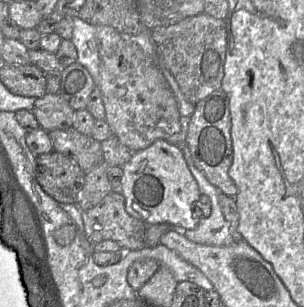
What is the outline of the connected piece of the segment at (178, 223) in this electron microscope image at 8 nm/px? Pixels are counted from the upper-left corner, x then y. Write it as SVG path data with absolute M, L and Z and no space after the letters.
M158 139L147 148L133 152L131 159L123 166L120 191L125 198L125 209L128 214L146 225L167 223L174 229L192 230L201 219L197 208L201 196L198 183L186 163L183 150L166 140Z

